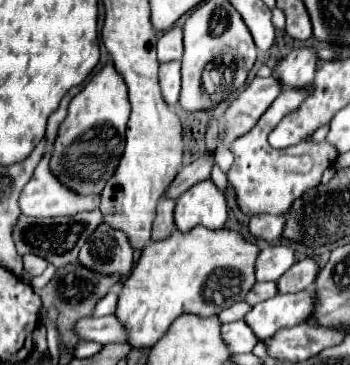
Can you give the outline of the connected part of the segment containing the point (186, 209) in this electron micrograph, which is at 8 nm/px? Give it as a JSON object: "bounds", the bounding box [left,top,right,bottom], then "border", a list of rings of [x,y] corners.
{"bounds":[175,180,229,232],"border":[[[203,180],[177,198],[175,226],[183,232],[197,224],[217,230],[225,226],[227,212],[229,208],[225,194],[213,184],[213,180]]]}

